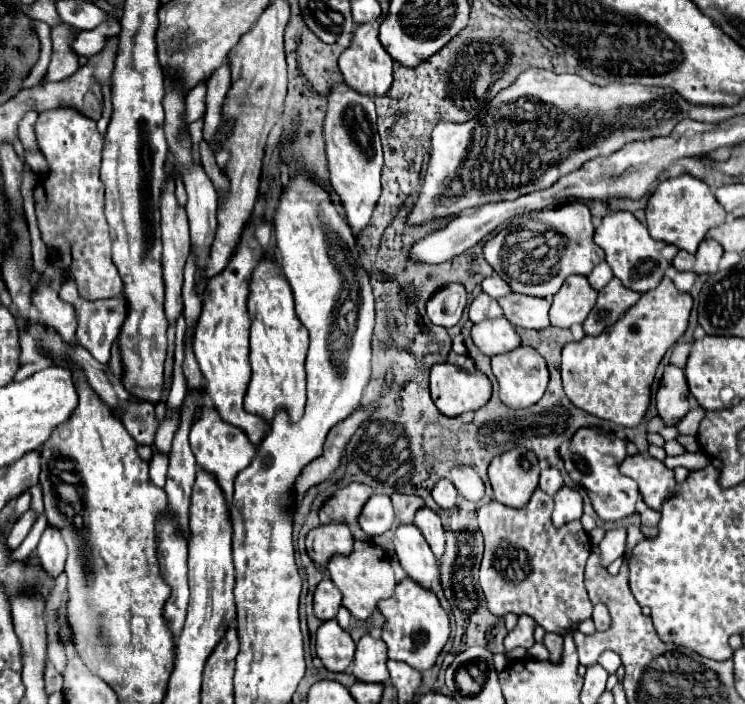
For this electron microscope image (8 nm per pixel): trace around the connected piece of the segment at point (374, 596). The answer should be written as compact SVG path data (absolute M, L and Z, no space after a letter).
M364 544L356 546L348 556L336 554L328 562L326 568L330 572L330 580L342 592L342 606L348 608L350 614L358 620L366 620L368 616L372 616L378 600L390 598L392 592L394 592L394 586L396 586L390 562L388 560L374 560L374 558L368 558L368 556L364 558Z

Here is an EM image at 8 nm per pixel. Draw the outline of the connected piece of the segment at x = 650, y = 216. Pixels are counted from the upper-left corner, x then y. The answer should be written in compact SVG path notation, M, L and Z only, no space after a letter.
M680 174L676 178L668 178L658 184L658 188L650 194L646 204L646 226L654 240L662 240L666 244L674 244L680 250L696 252L698 244L704 240L706 232L722 222L726 222L726 212L714 198L708 184L702 180Z

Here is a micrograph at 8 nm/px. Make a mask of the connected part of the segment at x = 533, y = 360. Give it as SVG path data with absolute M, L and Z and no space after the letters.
M520 346L506 354L496 354L492 358L492 372L500 386L500 398L510 408L528 408L532 404L536 404L548 386L546 360L530 346Z

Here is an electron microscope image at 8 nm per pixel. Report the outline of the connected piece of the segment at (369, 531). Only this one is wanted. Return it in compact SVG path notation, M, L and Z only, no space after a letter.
M378 494L370 496L358 516L358 524L364 530L364 534L370 538L390 530L394 524L394 510L390 498Z

